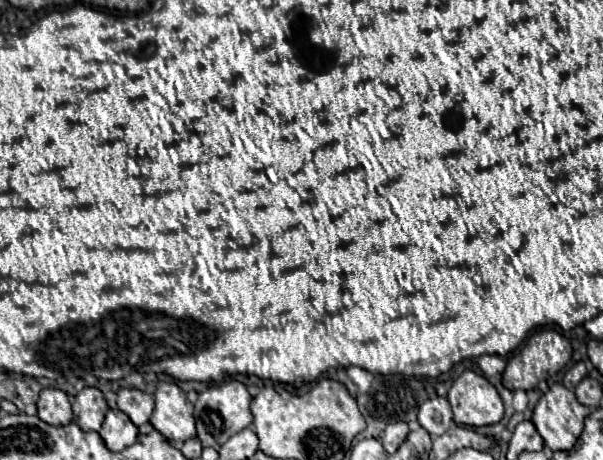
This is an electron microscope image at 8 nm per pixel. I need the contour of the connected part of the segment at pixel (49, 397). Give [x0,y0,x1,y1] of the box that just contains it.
[38,389,74,425]

